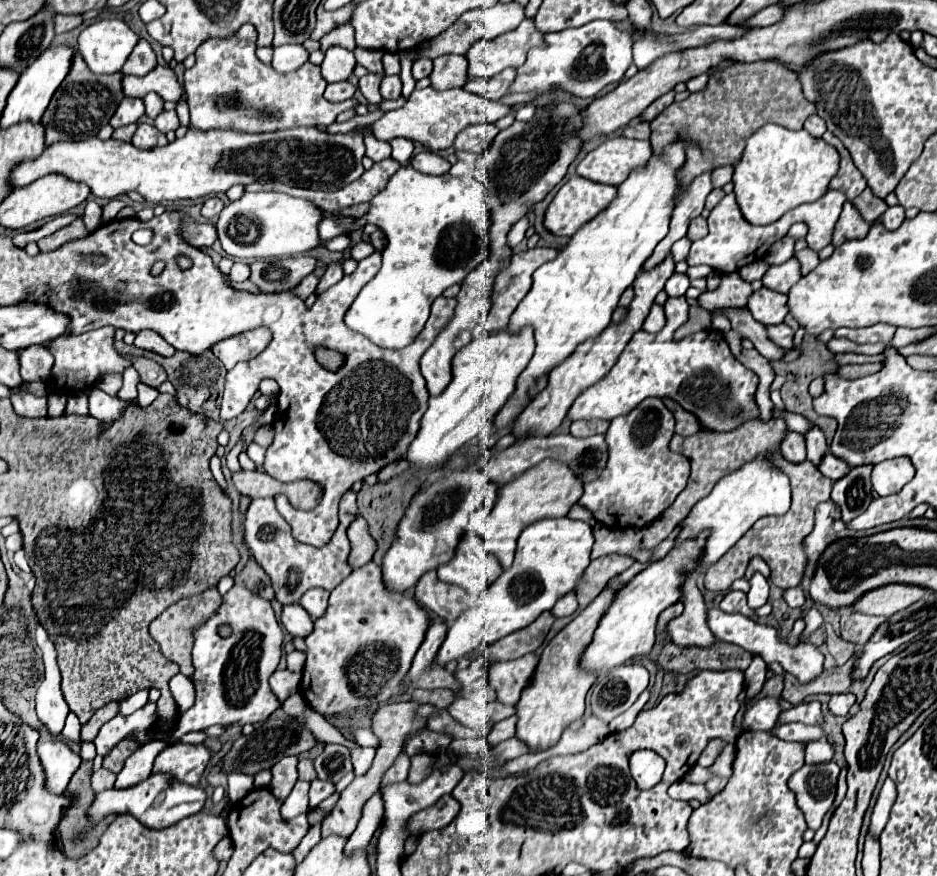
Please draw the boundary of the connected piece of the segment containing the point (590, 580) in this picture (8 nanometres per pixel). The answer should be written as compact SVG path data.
M603 556L593 560L583 578L581 584L577 588L577 600L579 600L579 610L587 608L587 604L591 604L591 600L595 600L595 596L599 596L599 592L607 586L607 582L615 576L619 576L621 572L625 572L635 560L627 558L627 556Z

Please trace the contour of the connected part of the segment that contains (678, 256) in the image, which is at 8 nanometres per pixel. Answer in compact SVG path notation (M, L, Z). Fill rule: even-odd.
M683 237L673 244L671 247L672 256L675 263L685 260L691 247L691 241L687 237Z

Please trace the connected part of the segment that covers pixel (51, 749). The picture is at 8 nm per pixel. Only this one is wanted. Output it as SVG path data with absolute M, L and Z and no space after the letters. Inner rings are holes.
M61 740L39 742L39 758L45 768L47 790L51 792L63 792L81 764L81 758Z

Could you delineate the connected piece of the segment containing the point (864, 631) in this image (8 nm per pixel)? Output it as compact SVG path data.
M843 612L841 614L841 638L845 642L853 644L863 644L865 640L871 638L875 628L883 622L883 616L865 616L865 614L855 614L855 612Z

